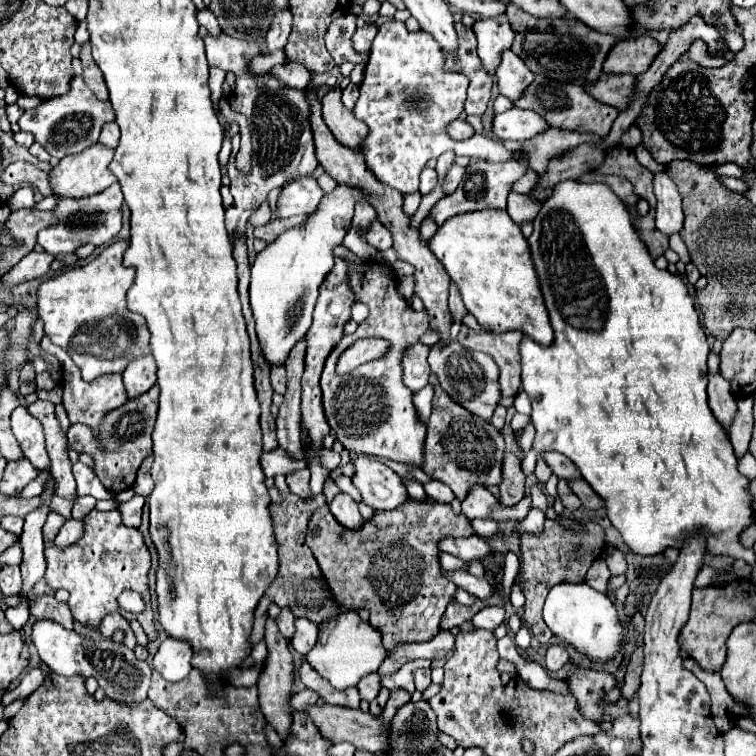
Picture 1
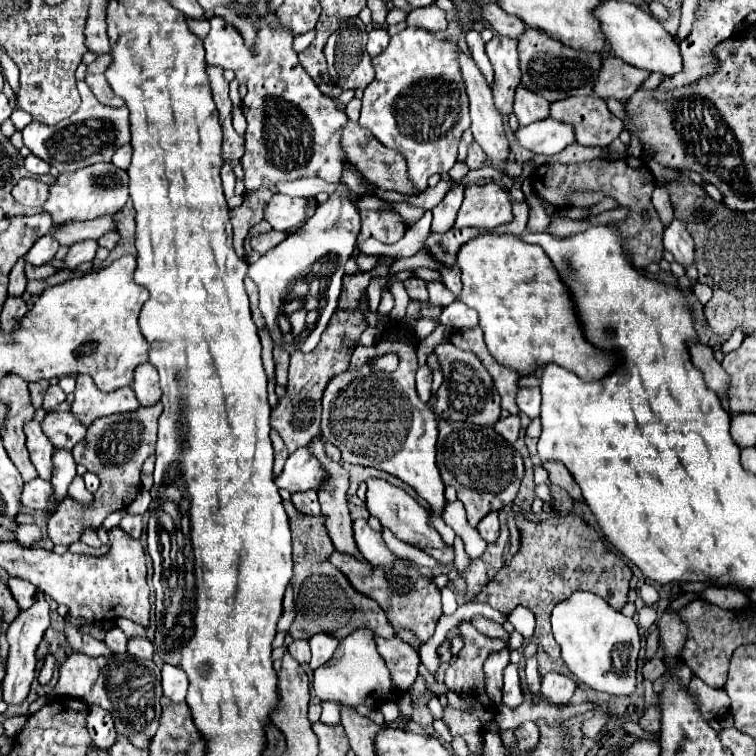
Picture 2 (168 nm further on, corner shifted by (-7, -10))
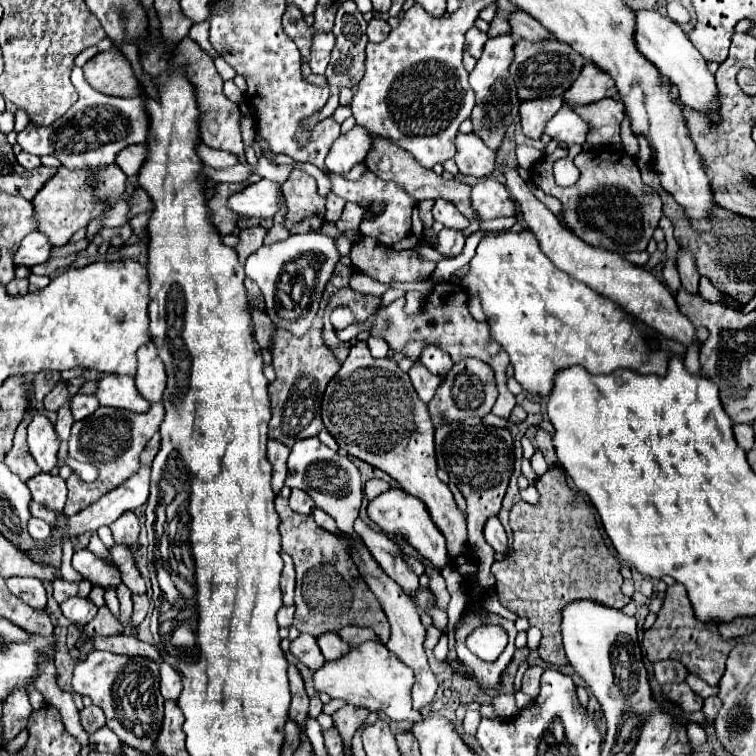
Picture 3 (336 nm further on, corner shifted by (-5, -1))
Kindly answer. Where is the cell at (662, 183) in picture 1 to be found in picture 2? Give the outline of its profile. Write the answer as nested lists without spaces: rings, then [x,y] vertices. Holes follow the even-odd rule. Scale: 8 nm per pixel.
[[[673,219],[673,223],[665,229],[663,247],[665,247],[667,251],[671,251],[673,257],[675,257],[675,261],[677,261],[679,265],[683,265],[685,269],[695,263],[693,239],[691,239],[691,235],[687,233],[685,225],[683,225],[679,219]]]

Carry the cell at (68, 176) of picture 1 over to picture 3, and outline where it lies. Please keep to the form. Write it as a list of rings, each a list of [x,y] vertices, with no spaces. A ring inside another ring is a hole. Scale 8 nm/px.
[[[117,164],[97,166],[95,170],[93,168],[69,170],[61,166],[57,174],[33,198],[33,206],[39,222],[37,230],[49,238],[51,246],[65,246],[69,238],[79,228],[85,228],[93,218],[97,218],[109,202],[121,198],[125,186],[127,186],[127,174]]]

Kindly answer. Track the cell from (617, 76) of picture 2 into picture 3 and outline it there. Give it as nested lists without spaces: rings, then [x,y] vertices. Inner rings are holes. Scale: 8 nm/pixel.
[[[587,62],[587,66],[581,70],[577,82],[565,92],[565,102],[567,104],[591,104],[607,96],[615,96],[617,88],[613,78],[599,70],[593,62]]]

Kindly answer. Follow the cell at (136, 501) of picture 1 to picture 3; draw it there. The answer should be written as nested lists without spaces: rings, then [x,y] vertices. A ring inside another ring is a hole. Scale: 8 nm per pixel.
[[[125,512],[121,514],[111,526],[113,538],[117,540],[117,544],[125,544],[125,546],[133,546],[137,542],[139,536],[139,520],[133,512]]]

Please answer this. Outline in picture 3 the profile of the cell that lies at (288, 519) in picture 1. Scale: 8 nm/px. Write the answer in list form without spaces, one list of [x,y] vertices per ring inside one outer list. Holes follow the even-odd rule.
[[[277,496],[275,508],[281,516],[281,538],[283,550],[293,558],[297,570],[297,588],[295,588],[295,620],[293,626],[299,632],[313,636],[325,632],[337,632],[347,624],[367,626],[379,634],[381,642],[389,640],[389,622],[381,610],[377,598],[371,594],[369,586],[361,578],[357,566],[349,558],[349,544],[341,538],[329,534],[315,524],[311,516],[301,516],[293,512],[285,498]]]

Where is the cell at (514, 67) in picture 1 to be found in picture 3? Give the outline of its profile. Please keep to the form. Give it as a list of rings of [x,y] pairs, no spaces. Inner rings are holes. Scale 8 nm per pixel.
[[[537,98],[537,100],[525,100],[521,102],[519,116],[525,136],[537,140],[541,138],[541,130],[545,128],[545,122],[563,106],[563,98]]]

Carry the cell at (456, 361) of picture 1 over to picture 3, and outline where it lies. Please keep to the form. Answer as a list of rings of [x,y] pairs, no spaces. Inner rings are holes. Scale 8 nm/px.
[[[463,358],[461,362],[453,364],[453,368],[445,374],[445,378],[441,380],[435,396],[427,404],[427,408],[429,408],[429,414],[435,422],[439,422],[443,418],[463,420],[463,418],[471,418],[471,416],[489,414],[495,400],[497,400],[497,388],[495,388],[493,370],[477,358]]]

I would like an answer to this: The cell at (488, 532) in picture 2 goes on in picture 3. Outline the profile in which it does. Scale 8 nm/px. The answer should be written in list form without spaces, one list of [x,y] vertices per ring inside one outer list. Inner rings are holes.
[[[491,516],[485,522],[483,536],[485,536],[485,540],[489,542],[489,546],[495,552],[507,552],[507,536],[505,536],[505,530],[503,530],[503,526],[501,526],[501,522],[499,522],[497,516]]]

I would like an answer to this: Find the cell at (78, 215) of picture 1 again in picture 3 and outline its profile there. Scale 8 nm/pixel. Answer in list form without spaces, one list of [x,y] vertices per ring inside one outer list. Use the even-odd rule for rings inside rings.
[[[33,232],[21,240],[21,246],[15,256],[15,264],[31,268],[35,264],[43,264],[45,260],[49,260],[49,256],[51,256],[49,240],[45,238],[45,234]]]

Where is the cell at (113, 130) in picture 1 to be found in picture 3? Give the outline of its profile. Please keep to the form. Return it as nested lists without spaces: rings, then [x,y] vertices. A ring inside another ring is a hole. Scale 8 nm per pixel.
[[[135,144],[135,146],[127,146],[117,154],[117,164],[121,166],[121,170],[125,170],[127,176],[135,176],[141,168],[141,162],[145,160],[147,148],[145,144]]]

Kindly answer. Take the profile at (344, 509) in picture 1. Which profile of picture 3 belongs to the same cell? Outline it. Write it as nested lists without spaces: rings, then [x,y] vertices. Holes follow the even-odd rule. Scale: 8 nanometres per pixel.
[[[361,518],[355,520],[355,532],[361,536],[363,544],[369,548],[371,556],[379,562],[379,566],[409,594],[413,596],[419,588],[419,576],[407,566],[405,552],[383,532],[369,528]]]

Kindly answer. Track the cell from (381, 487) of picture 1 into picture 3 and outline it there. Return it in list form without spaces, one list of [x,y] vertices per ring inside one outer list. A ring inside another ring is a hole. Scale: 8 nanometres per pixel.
[[[389,488],[387,492],[379,494],[377,498],[373,498],[367,506],[367,516],[385,532],[393,532],[403,536],[423,558],[427,558],[429,562],[433,562],[435,568],[443,568],[447,564],[447,548],[445,548],[445,536],[439,532],[439,528],[435,526],[435,522],[431,520],[427,506],[413,498],[411,494],[407,494],[401,488]]]

